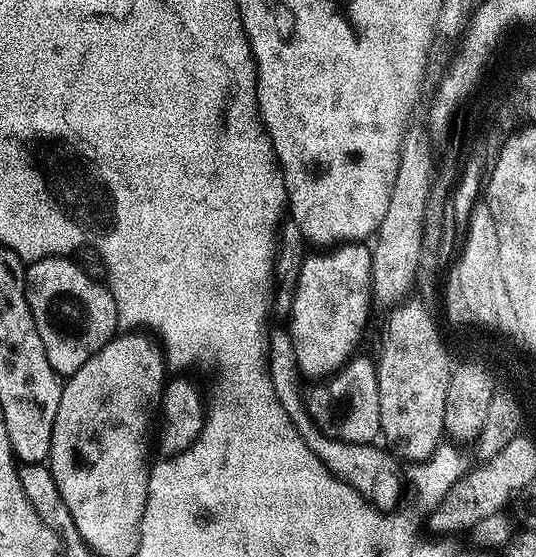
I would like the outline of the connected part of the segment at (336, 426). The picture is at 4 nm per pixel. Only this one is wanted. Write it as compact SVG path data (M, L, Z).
M362 354L347 361L334 376L324 379L314 385L312 392L306 393L307 409L317 422L317 426L325 435L332 436L346 444L374 444L381 436L381 398L379 397L379 383L377 382L377 364Z

